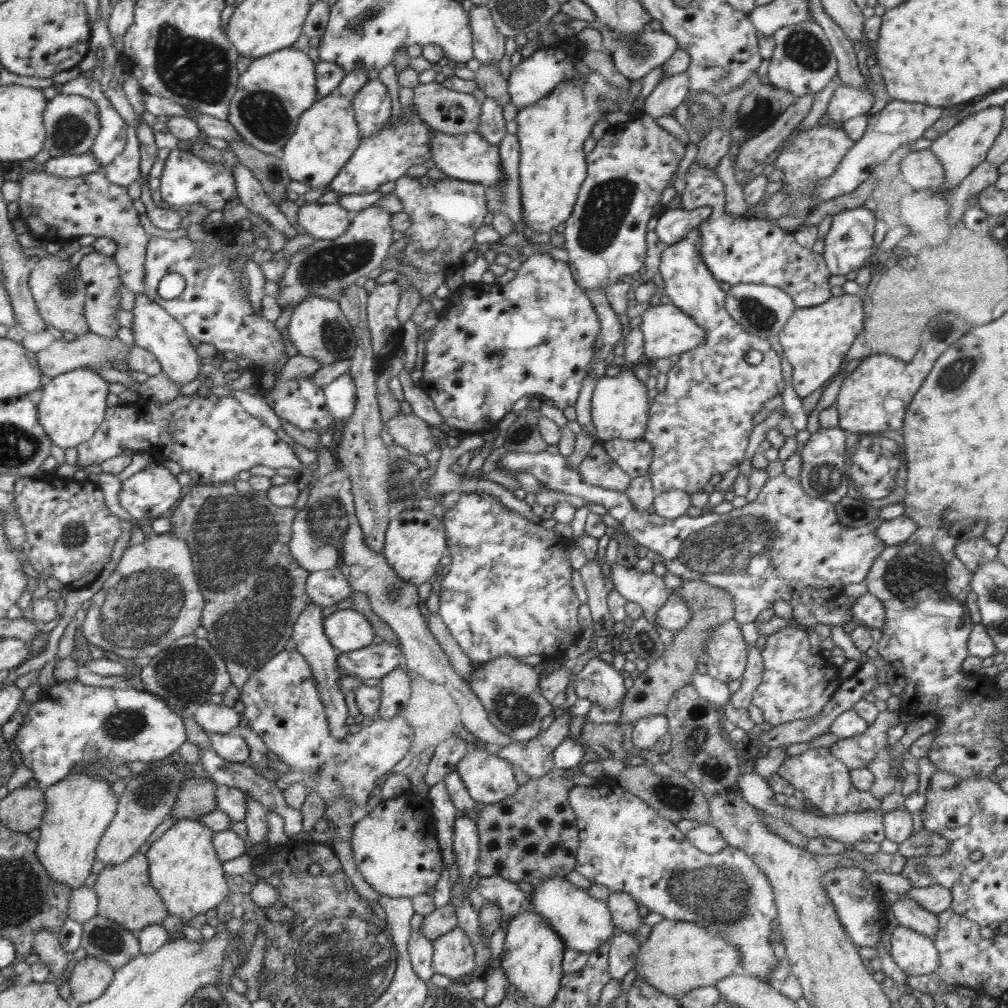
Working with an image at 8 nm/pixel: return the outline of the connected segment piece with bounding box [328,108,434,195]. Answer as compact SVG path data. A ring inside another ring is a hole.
M415 108L410 110L406 119L403 117L402 109L401 117L399 119L391 117L386 126L381 128L376 135L372 135L366 139L360 138L360 145L354 150L352 157L344 164L344 167L338 172L336 178L330 182L328 188L332 188L332 191L340 195L364 195L378 191L382 184L398 181L402 176L407 176L408 169L413 165L422 166L426 160L432 159L432 153L430 153L430 144L432 144L432 136L434 136L431 134L432 131L434 130L426 126L423 120L421 120L421 116L417 115Z

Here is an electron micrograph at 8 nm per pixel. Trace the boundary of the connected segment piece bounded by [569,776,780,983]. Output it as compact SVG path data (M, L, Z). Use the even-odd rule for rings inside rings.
M602 776L595 786L573 785L569 803L576 815L579 830L579 847L573 870L588 878L592 884L602 884L611 892L624 892L650 912L664 919L699 923L729 940L741 952L741 965L752 972L756 979L770 983L767 976L777 966L780 954L770 943L772 920L777 918L773 888L768 877L758 865L739 848L728 845L714 854L692 846L685 833L676 829L671 820L648 806L635 794L620 788L613 777Z

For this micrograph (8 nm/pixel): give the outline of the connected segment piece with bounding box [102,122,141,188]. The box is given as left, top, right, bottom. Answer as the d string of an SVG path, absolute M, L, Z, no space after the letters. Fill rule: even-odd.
M126 122L126 148L106 167L102 168L106 179L120 187L128 187L134 181L141 179L140 170L140 145L135 129Z

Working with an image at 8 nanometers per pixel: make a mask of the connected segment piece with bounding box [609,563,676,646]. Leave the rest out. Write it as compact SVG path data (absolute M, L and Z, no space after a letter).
M618 563L612 564L609 578L612 579L618 594L621 594L627 601L642 607L646 620L657 630L660 642L665 646L674 644L676 632L662 629L656 622L657 612L670 595L670 590L663 578L652 571L642 572L636 568L626 568Z

